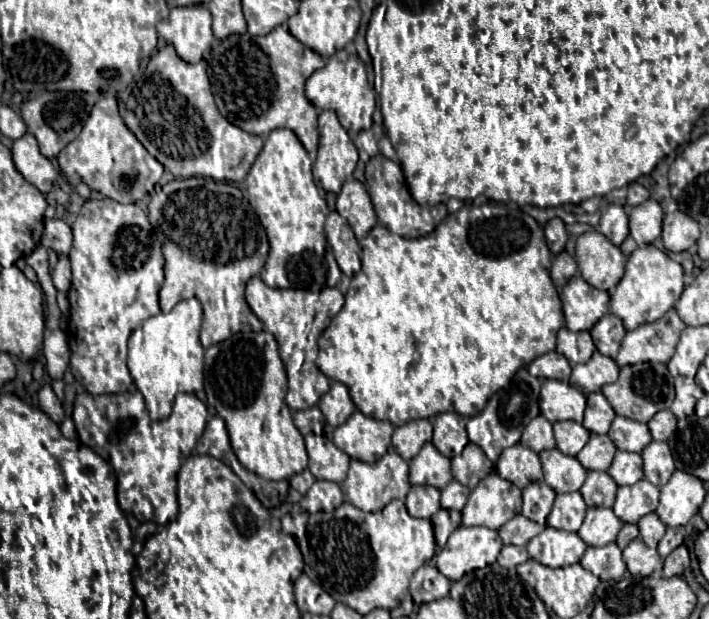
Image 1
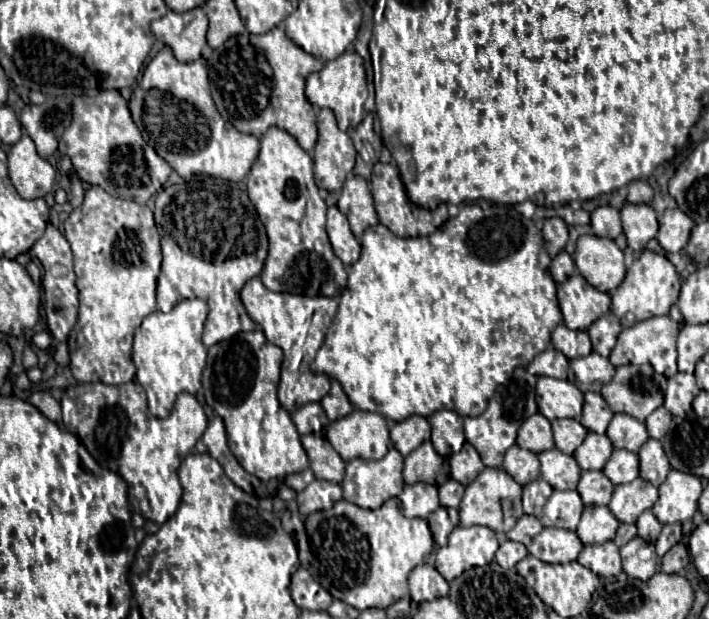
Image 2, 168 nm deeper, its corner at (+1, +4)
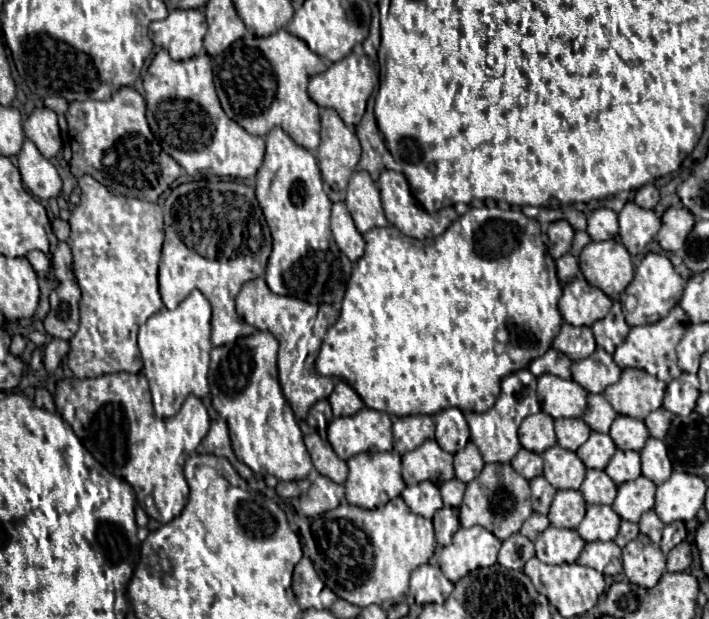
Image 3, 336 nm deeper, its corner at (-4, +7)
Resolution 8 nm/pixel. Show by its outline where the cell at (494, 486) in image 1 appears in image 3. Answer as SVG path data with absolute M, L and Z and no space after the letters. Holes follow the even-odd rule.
M486 464L476 476L476 480L466 484L466 494L460 504L460 526L484 526L490 530L496 538L506 540L508 536L516 534L522 526L522 522L532 514L530 504L530 486L528 480L514 472L510 464Z

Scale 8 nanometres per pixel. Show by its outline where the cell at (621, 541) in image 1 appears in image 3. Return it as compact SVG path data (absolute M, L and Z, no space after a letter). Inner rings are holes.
M622 522L620 524L620 530L618 530L618 536L616 536L616 544L620 546L620 548L624 548L624 544L628 544L628 542L632 542L636 536L640 534L640 530L638 530L638 526L636 524L632 524L632 522Z

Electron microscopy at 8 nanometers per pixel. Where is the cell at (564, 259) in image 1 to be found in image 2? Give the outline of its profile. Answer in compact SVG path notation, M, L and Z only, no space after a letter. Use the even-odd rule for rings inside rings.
M561 251L553 261L551 261L551 277L555 279L555 283L565 283L567 277L571 277L575 273L575 263L571 259L571 255L567 251Z

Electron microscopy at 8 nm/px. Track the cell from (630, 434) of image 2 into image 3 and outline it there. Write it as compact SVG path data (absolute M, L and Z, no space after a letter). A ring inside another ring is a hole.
M616 416L610 428L610 438L620 450L642 450L648 440L648 428L644 422L630 416Z

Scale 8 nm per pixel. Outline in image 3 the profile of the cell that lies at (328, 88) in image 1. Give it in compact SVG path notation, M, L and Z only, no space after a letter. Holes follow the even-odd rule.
M352 52L346 58L342 58L340 62L332 64L326 72L310 78L308 94L318 106L334 108L338 112L338 116L344 120L344 124L348 124L348 128L354 128L364 116L366 102L368 102L374 86L376 86L376 68L372 66L370 58L366 54L358 56Z

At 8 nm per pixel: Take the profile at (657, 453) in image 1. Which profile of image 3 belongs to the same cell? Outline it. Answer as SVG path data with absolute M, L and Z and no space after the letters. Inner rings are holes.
M648 438L640 456L642 456L642 476L650 478L656 486L670 478L672 464L668 460L668 452L662 440Z

